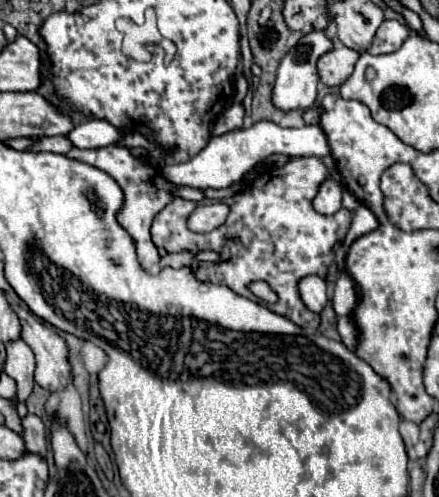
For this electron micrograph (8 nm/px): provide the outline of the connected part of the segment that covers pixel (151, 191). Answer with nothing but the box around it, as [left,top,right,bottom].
[67,145,175,271]

